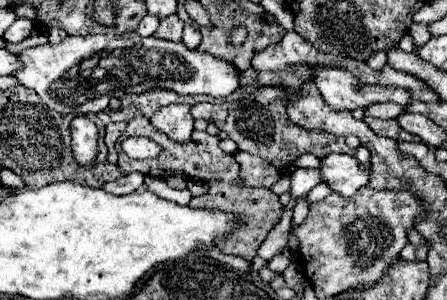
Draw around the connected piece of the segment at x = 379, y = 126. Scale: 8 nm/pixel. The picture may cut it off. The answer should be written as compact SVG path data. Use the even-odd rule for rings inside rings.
M365 116L363 118L367 122L367 126L371 126L379 136L385 136L385 138L391 138L391 140L397 140L397 142L403 142L403 140L411 140L411 142L421 142L417 136L411 136L409 132L403 132L403 128L399 128L399 124L395 124L395 118L393 120L375 120L371 116Z

